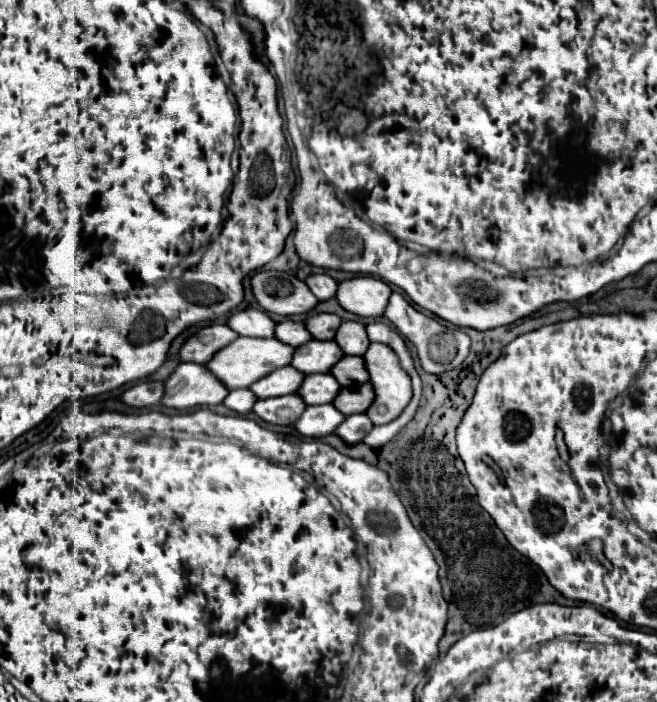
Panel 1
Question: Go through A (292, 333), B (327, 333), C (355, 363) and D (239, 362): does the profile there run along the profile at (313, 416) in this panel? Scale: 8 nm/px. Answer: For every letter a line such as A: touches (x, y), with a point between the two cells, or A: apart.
A: apart
B: apart
C: apart
D: apart

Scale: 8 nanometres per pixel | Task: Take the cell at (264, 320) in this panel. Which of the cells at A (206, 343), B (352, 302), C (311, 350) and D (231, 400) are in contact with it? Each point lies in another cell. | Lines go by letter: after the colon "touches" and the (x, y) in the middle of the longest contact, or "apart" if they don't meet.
A: touches (231, 328)
B: apart
C: apart
D: apart

